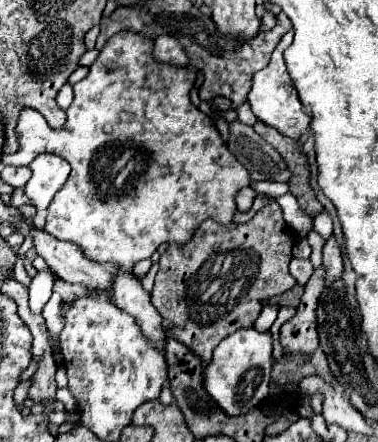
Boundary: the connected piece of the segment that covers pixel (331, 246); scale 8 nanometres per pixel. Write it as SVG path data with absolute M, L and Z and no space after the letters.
M331 236L325 246L323 246L323 266L327 270L327 284L331 284L335 278L339 278L339 274L343 272L343 260L341 260L341 248L335 240L335 236Z

